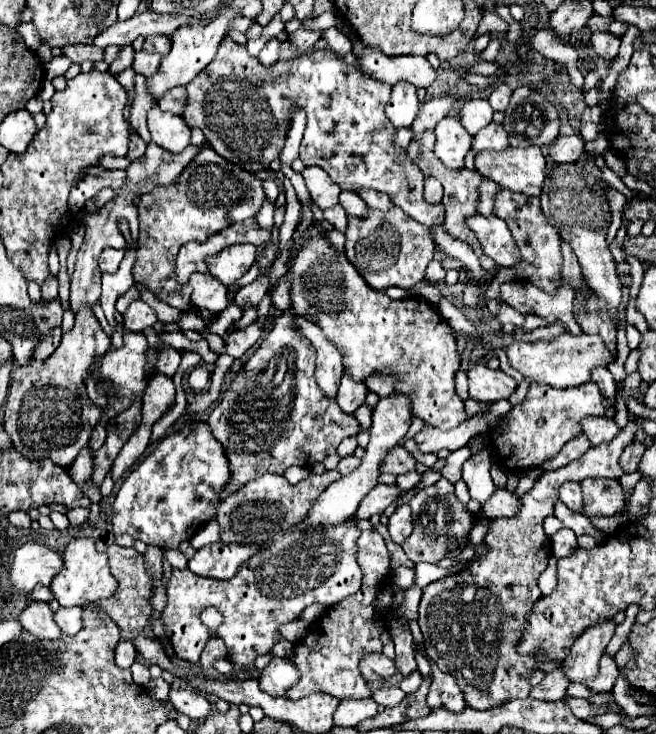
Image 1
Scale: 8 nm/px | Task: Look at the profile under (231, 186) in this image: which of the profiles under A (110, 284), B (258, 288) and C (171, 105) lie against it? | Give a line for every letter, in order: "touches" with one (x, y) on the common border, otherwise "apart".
A: touches (134, 263)
B: apart
C: apart

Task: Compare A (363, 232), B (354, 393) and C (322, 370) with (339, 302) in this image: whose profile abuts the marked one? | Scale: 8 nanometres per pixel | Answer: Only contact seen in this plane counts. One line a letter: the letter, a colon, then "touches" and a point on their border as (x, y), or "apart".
A: touches (361, 274)
B: touches (352, 378)
C: touches (325, 337)

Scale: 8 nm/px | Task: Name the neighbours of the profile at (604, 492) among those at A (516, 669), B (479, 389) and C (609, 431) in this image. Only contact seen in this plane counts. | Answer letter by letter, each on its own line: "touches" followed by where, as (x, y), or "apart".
A: touches (600, 477)
B: apart
C: apart

